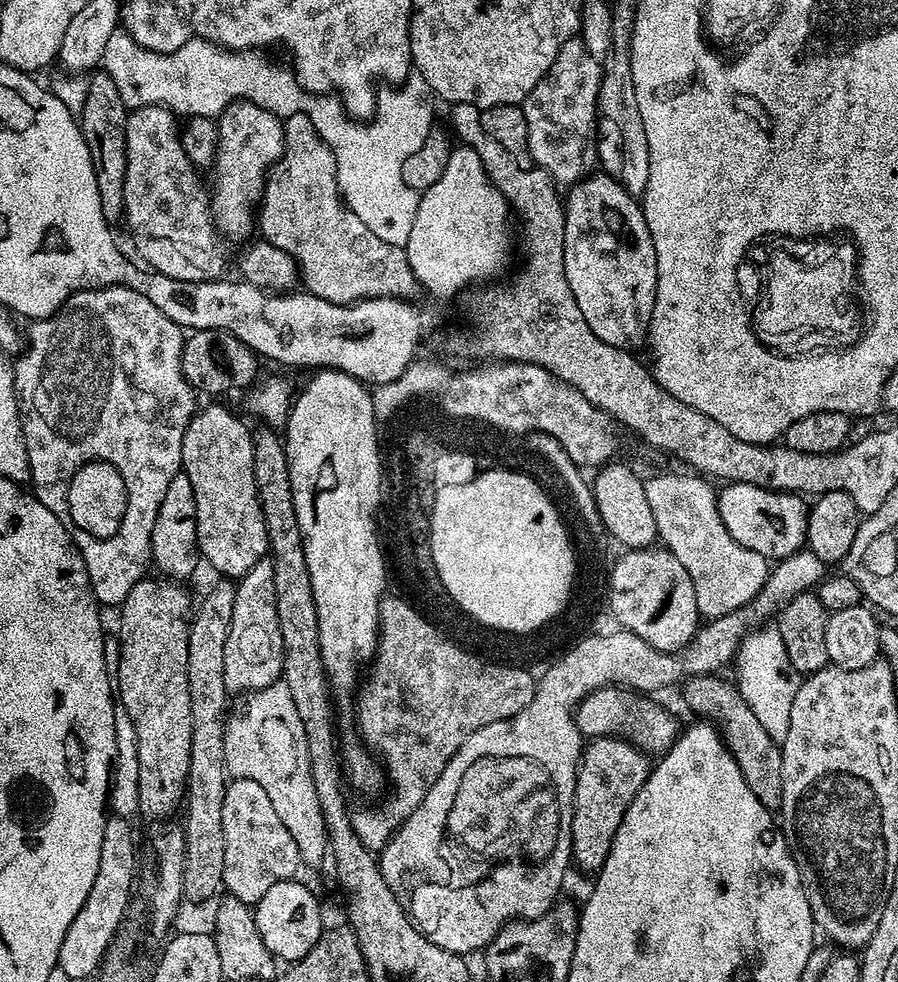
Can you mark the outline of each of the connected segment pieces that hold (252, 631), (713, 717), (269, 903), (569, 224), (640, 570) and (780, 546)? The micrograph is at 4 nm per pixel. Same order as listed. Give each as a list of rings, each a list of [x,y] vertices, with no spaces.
[[[253,570],[239,577],[234,596],[234,618],[230,618],[230,634],[226,638],[226,690],[230,694],[247,694],[257,688],[265,688],[277,683],[284,671],[284,639],[278,620],[278,598],[272,600],[272,590],[276,587],[275,571]]]
[[[720,674],[689,676],[682,684],[684,700],[690,711],[700,715],[697,717],[707,718],[715,723],[724,743],[738,762],[750,790],[754,790],[765,808],[775,810],[780,800],[782,804],[786,796],[781,745],[776,744],[774,738],[770,738],[770,734],[766,734],[766,729],[758,723],[754,710],[750,710],[750,706],[742,698],[739,687],[722,677]]]
[[[293,878],[274,882],[266,894],[254,906],[258,934],[262,934],[262,942],[266,942],[266,950],[277,961],[295,962],[306,958],[310,950],[318,942],[318,938],[326,931],[324,912],[320,909],[320,900],[304,884],[299,884],[299,879]]]
[[[589,174],[578,184],[571,185],[569,196],[566,196],[566,207],[564,209],[564,221],[566,222],[566,242],[564,243],[564,261],[566,262],[566,282],[570,282],[570,290],[574,290],[574,298],[578,302],[578,310],[582,310],[582,318],[590,326],[590,330],[602,342],[606,342],[615,348],[625,350],[636,350],[641,343],[645,343],[648,334],[648,323],[652,321],[652,311],[656,301],[656,251],[654,242],[650,238],[650,230],[646,226],[644,209],[637,197],[632,196],[623,187],[615,175],[596,176]]]
[[[663,546],[634,548],[625,556],[616,569],[615,610],[625,624],[631,625],[628,632],[645,640],[657,653],[678,652],[687,647],[700,631],[702,617],[686,566]]]
[[[735,482],[725,483],[722,488],[724,489],[719,489],[716,497],[718,514],[736,542],[762,554],[772,562],[784,560],[805,547],[808,539],[810,508],[807,503],[804,505],[805,497],[803,495],[790,492],[772,492],[769,488],[759,488],[753,484],[737,484]]]

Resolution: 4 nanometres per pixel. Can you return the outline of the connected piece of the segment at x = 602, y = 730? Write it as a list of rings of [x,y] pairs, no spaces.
[[[620,686],[599,688],[590,693],[576,711],[576,725],[581,735],[588,738],[623,737],[645,754],[663,754],[671,751],[682,732],[682,724],[679,724],[662,705],[655,704],[644,696],[635,696],[634,693],[636,692]]]

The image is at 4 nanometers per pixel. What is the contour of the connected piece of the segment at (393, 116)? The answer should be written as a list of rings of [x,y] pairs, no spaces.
[[[418,76],[411,77],[404,85],[380,90],[376,97],[376,110],[372,123],[352,119],[346,112],[343,101],[332,94],[316,95],[306,92],[300,82],[296,85],[296,114],[304,113],[314,123],[316,135],[322,140],[332,136],[332,144],[336,144],[335,156],[336,180],[339,182],[340,195],[349,208],[351,204],[419,204],[419,193],[412,187],[406,186],[402,177],[402,168],[407,158],[413,157],[415,151],[420,150],[432,135],[432,120],[434,110],[428,102],[430,89]]]

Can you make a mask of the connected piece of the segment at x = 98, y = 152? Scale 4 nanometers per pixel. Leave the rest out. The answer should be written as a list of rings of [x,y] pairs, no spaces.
[[[93,71],[86,81],[88,97],[85,100],[85,108],[78,115],[80,133],[83,134],[86,146],[90,150],[100,197],[106,201],[109,209],[119,209],[127,170],[126,122],[129,109],[125,107],[118,88],[106,71]]]

